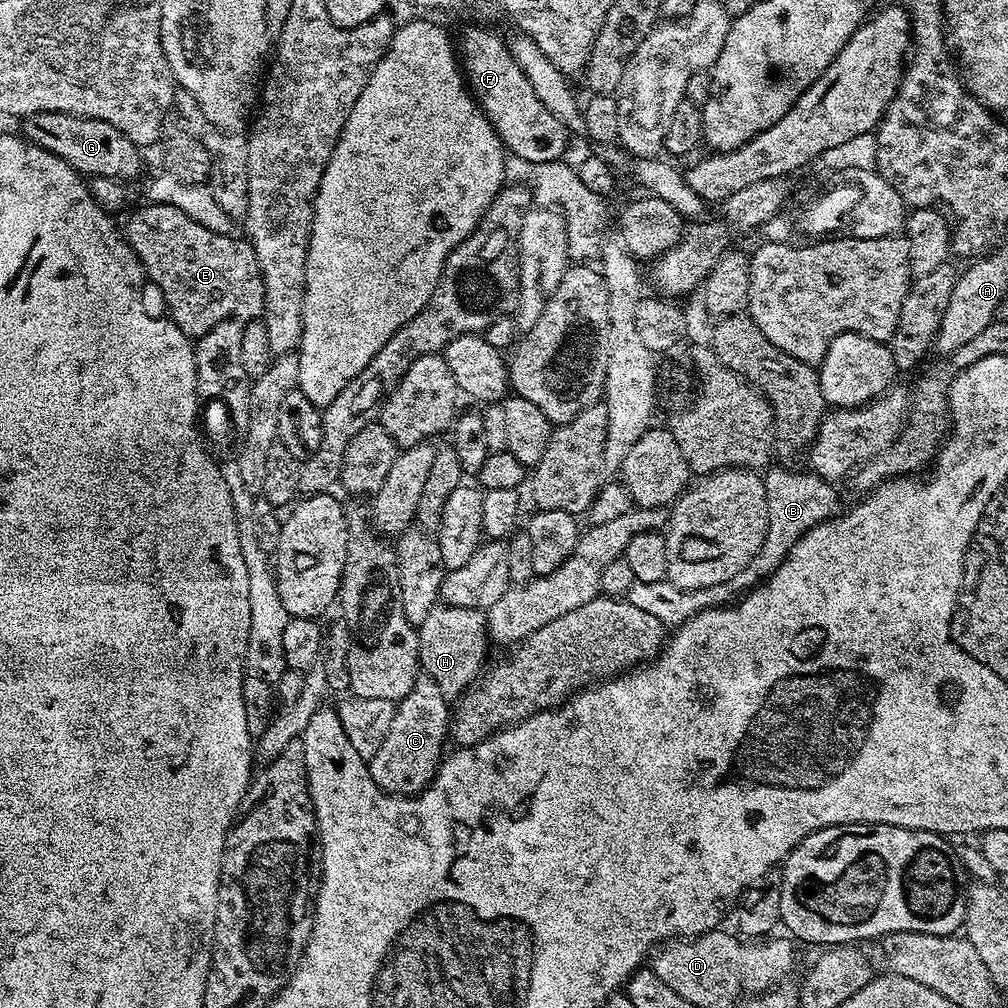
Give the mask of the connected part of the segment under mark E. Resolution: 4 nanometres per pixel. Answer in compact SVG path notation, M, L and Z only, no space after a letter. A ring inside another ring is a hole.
M145 203L144 208L137 207L128 225L124 228L122 243L132 257L132 268L140 271L144 280L149 280L156 287L156 296L160 299L163 319L167 320L176 333L185 338L199 335L216 320L229 311L231 304L236 308L255 309L258 304L259 284L256 270L247 255L244 256L219 232L206 230L178 210L178 206L169 204Z

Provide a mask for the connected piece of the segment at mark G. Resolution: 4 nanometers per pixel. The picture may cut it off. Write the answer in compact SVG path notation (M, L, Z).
M39 112L23 117L22 135L31 144L62 158L73 174L85 172L111 173L120 170L128 160L129 141L122 139L118 130L98 118L77 112Z

